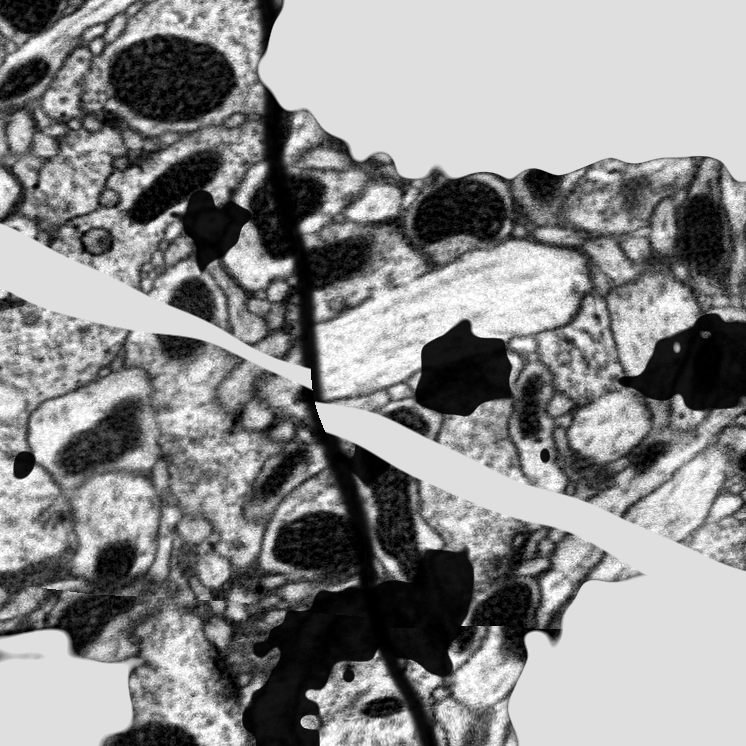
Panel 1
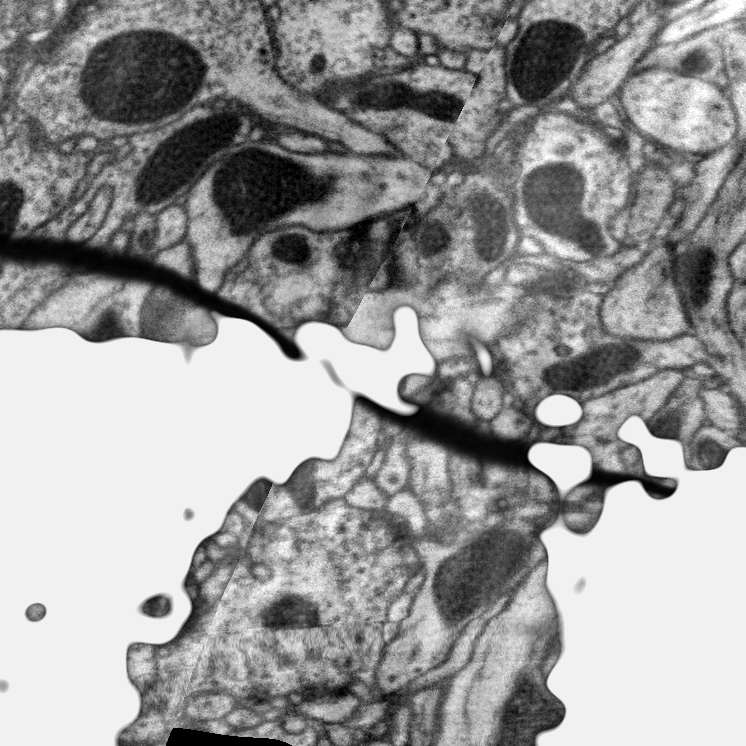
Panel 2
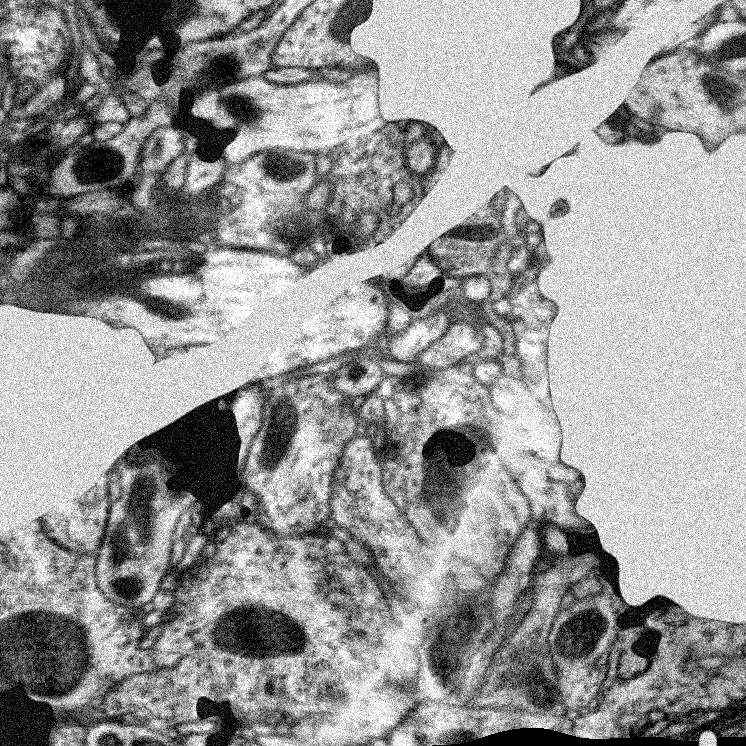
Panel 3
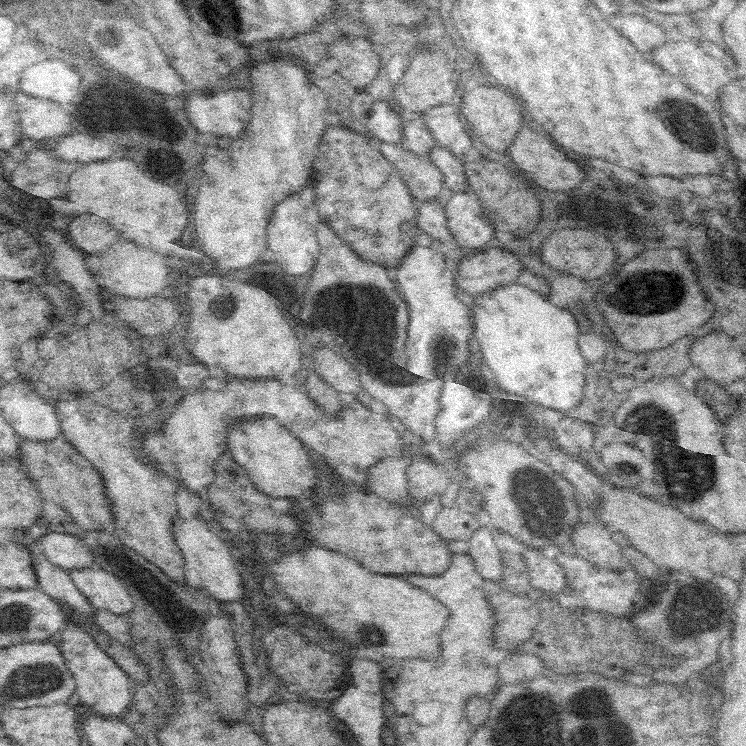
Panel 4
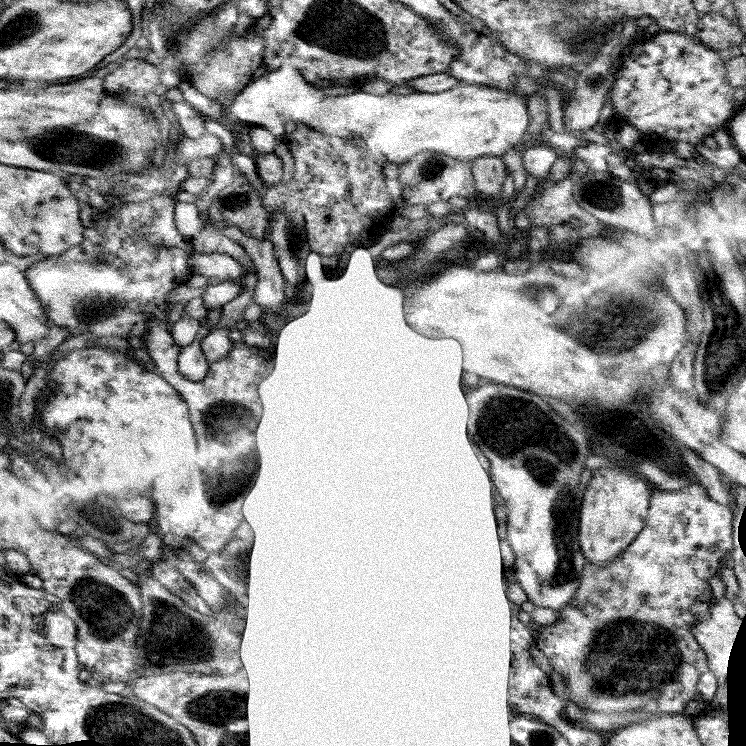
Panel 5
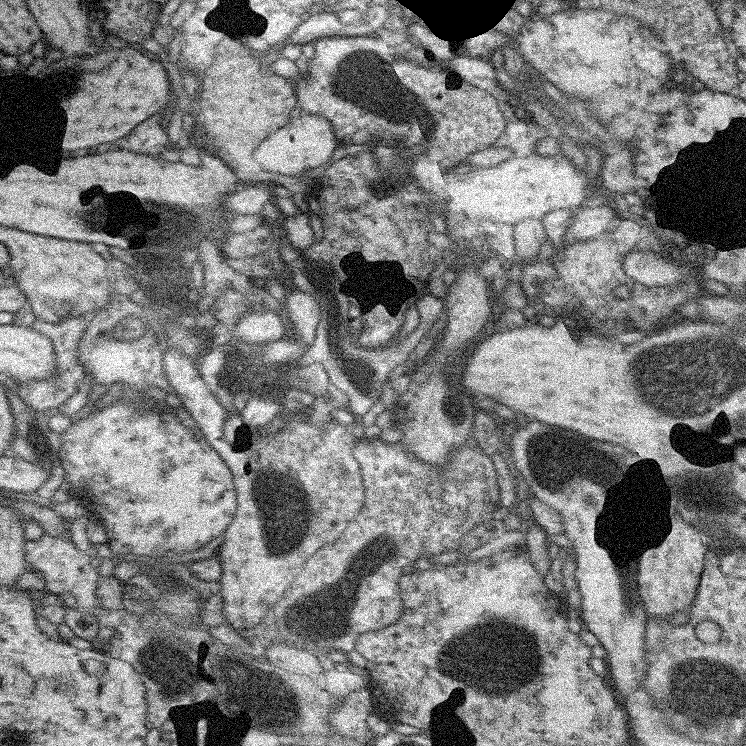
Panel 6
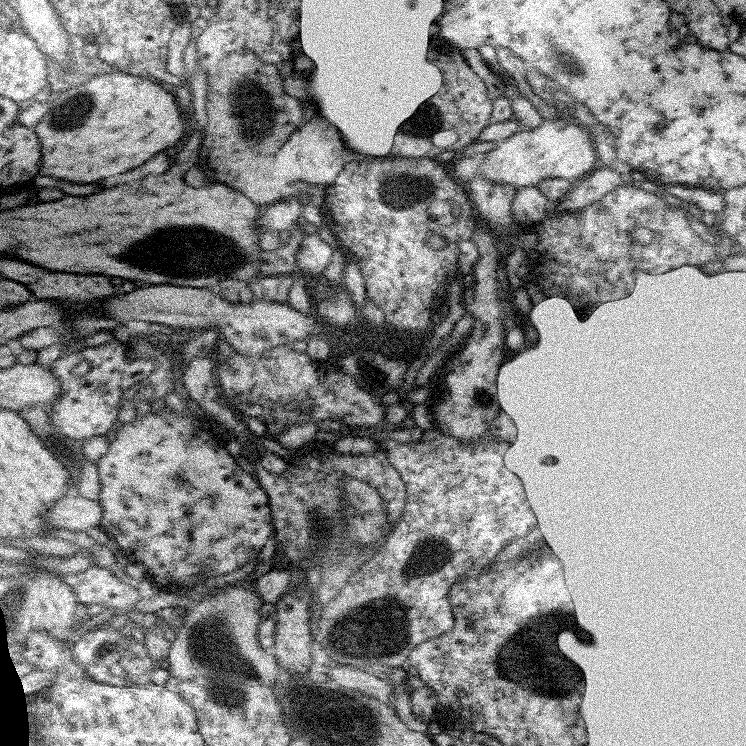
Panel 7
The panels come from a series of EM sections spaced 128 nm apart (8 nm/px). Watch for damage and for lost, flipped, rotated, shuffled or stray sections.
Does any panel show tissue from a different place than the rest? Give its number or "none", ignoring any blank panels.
4

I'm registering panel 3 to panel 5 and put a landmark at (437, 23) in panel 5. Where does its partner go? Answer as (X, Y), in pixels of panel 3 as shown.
(280, 16)

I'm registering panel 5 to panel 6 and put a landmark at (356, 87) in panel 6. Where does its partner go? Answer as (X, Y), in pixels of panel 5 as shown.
(330, 31)

